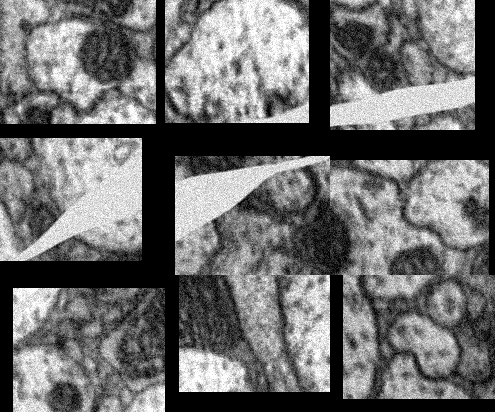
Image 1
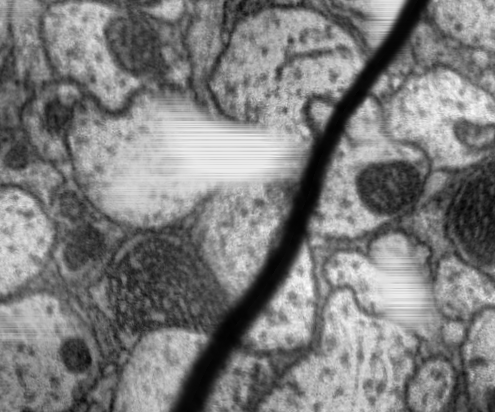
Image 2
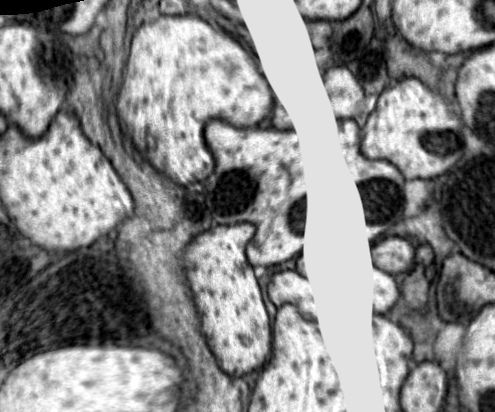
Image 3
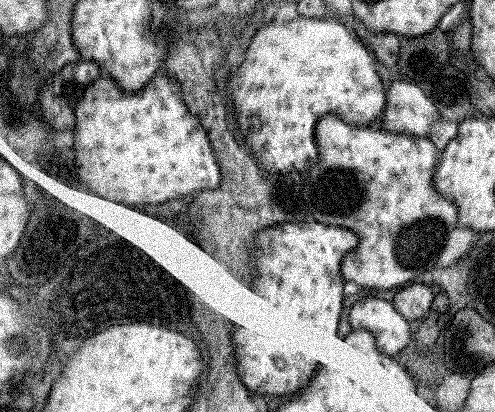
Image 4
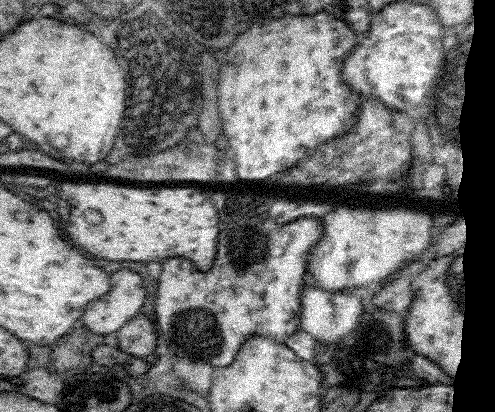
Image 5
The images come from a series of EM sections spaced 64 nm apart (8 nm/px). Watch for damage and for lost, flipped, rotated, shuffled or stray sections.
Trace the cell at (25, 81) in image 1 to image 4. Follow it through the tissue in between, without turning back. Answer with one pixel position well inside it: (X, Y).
(51, 50)

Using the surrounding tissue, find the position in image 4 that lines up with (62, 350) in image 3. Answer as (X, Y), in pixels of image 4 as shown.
(135, 326)

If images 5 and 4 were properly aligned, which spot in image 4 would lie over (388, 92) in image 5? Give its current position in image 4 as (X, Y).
(155, 43)

